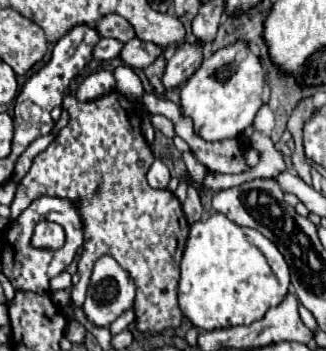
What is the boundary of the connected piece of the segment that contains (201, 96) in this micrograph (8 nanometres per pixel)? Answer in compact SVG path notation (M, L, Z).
M235 42L203 60L195 74L179 86L179 108L183 116L193 120L193 130L203 140L213 142L237 138L253 124L253 118L263 104L263 88L265 72L259 64L259 58L249 52L249 46L245 42Z

